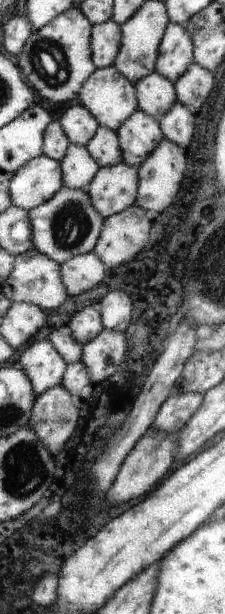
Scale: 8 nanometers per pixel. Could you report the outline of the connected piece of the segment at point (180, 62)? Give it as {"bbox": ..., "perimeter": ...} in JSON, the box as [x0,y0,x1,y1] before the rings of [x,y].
{"bbox":[155,22,195,82],"perimeter":[[[170,22],[162,37],[155,72],[178,82],[195,62],[194,41],[183,25]]]}

